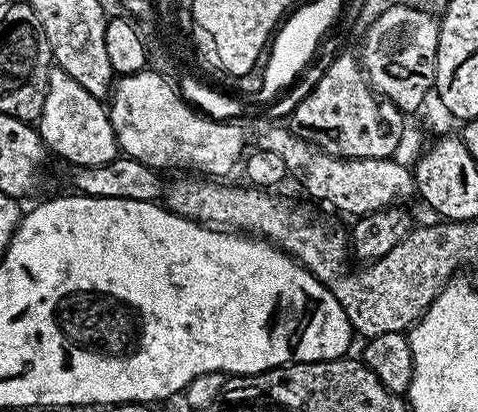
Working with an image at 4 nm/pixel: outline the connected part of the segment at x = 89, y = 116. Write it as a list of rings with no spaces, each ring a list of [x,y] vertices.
[[[57,65],[50,69],[44,109],[42,116],[36,120],[36,130],[53,154],[55,151],[60,158],[67,159],[67,164],[76,167],[104,165],[120,155],[118,139],[110,124],[110,113],[103,100],[92,97],[84,85],[68,77],[68,73],[64,73]]]

